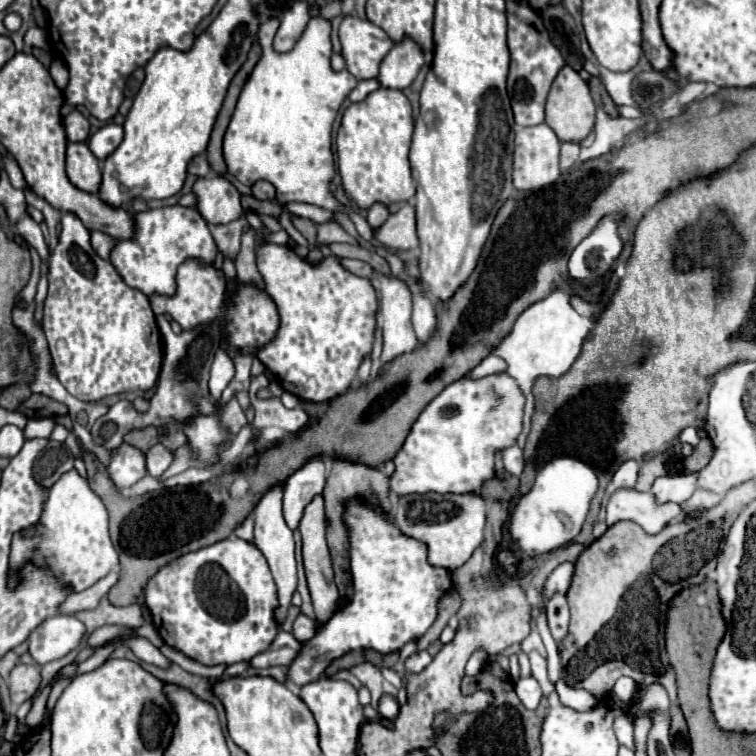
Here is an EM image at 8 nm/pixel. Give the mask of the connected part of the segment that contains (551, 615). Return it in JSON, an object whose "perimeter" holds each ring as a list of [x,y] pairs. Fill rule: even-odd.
{"perimeter":[[[554,593],[546,605],[546,613],[548,613],[548,625],[550,625],[550,631],[556,639],[556,643],[560,643],[568,631],[568,601],[566,601],[566,595],[562,593]]]}

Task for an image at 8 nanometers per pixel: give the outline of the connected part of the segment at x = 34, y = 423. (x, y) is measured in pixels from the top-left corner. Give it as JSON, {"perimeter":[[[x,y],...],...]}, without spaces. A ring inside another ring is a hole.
{"perimeter":[[[30,419],[26,429],[24,429],[24,437],[26,439],[38,439],[38,437],[48,437],[54,429],[54,419]]]}

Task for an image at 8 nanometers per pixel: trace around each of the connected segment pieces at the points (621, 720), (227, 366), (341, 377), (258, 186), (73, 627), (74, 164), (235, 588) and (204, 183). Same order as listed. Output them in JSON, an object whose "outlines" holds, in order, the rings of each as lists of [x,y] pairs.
{"outlines":[[[[622,715],[614,721],[614,729],[616,729],[616,737],[620,741],[620,745],[636,751],[636,741],[634,741],[634,725],[632,719],[628,715]]],[[[218,349],[214,355],[212,371],[210,371],[210,385],[212,385],[210,393],[214,395],[214,399],[220,399],[220,387],[228,383],[228,377],[234,377],[234,361],[226,355],[224,349]]],[[[264,241],[258,245],[256,261],[258,271],[264,277],[264,289],[276,301],[280,313],[280,329],[274,343],[268,343],[264,349],[260,349],[256,357],[276,379],[280,379],[282,389],[300,399],[326,401],[344,393],[356,379],[362,357],[372,351],[376,327],[376,293],[372,281],[350,275],[334,255],[326,257],[320,265],[308,265],[294,253],[294,249]]],[[[256,181],[252,185],[252,195],[256,199],[268,199],[268,201],[272,201],[272,197],[274,197],[274,185],[268,183],[268,181]]],[[[54,615],[42,621],[28,637],[28,653],[38,667],[70,653],[82,639],[84,625],[74,615]]],[[[68,143],[66,147],[66,173],[68,179],[82,191],[98,193],[102,181],[100,161],[86,143]]],[[[236,535],[170,561],[148,581],[144,589],[144,601],[164,643],[202,665],[232,665],[238,661],[250,661],[258,653],[264,653],[280,631],[276,621],[278,593],[270,567],[254,543]]],[[[202,177],[194,183],[198,211],[208,223],[230,223],[240,217],[240,191],[224,177]]]]}

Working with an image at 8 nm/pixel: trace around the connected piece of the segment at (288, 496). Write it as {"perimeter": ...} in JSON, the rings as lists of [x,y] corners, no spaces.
{"perimeter":[[[322,455],[310,457],[300,469],[296,469],[286,479],[284,491],[284,515],[290,529],[296,529],[302,517],[304,507],[312,501],[314,495],[320,495],[326,483],[326,461]]]}

